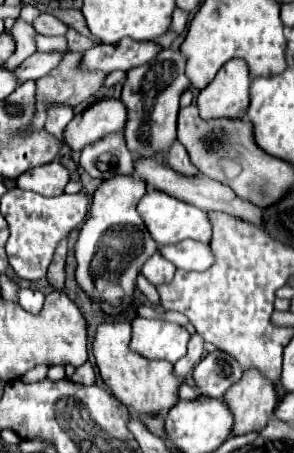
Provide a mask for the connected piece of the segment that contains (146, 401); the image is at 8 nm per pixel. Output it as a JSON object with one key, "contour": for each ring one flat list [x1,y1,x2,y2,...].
{"contour":[[124,320,103,322,96,329,92,343,94,359,102,381,110,387,112,395,134,411,168,411,176,403,176,391,180,381,172,375,172,363,148,361,129,347,131,324]]}

